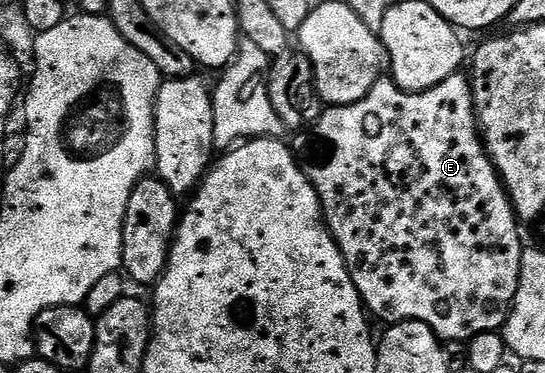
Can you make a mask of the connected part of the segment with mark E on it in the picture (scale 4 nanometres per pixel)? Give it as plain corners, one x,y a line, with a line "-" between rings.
459,71
448,75
436,87
425,89
419,93
408,93
398,88
390,79
379,79
356,103
347,105
331,105
323,108
316,124
310,126
308,132
302,131
292,141
292,149
302,168
302,174
312,183
316,195
322,204
322,216
334,242
340,247
344,263
348,267
348,275
352,275
352,283
356,283
356,291
365,305
371,318
379,317
385,323
399,321
419,321
424,323
443,342
459,341
465,343
481,333
492,333
501,330
510,313
510,305
514,302
516,287
520,279
520,255
524,248
522,237
518,234
520,222
510,206
510,195
502,186
496,167
490,162
486,147
482,143
482,135
478,131
478,121
474,117
474,100
470,94
470,78

